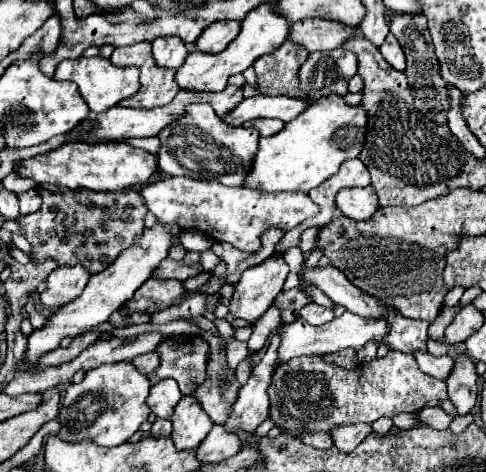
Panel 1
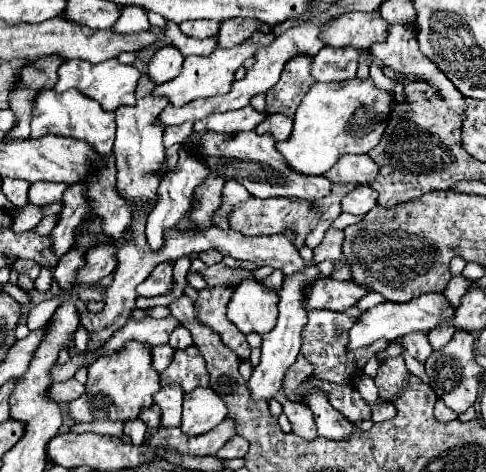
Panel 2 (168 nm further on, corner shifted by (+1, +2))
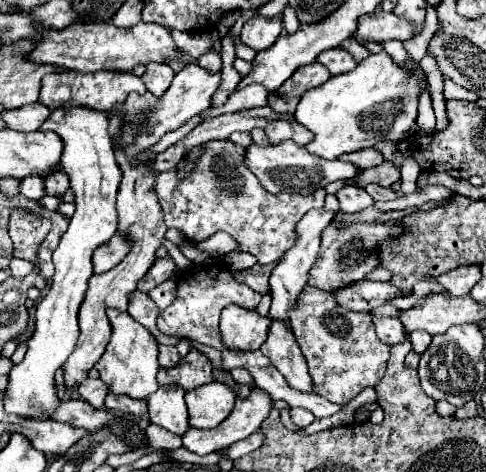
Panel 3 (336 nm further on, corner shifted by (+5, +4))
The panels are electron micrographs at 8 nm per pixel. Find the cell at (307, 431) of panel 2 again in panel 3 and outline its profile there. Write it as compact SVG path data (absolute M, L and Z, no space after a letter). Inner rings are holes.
M292 407L292 409L290 409L290 417L292 417L292 421L294 421L298 427L308 427L308 425L316 419L308 409L302 409L302 407Z

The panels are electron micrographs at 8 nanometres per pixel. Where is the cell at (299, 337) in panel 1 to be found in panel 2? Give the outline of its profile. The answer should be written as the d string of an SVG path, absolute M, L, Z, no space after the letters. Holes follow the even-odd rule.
M428 293L428 295L420 295L408 303L380 303L380 305L374 305L372 309L364 311L356 323L352 325L352 329L348 331L348 345L346 349L348 351L354 351L354 349L360 349L360 347L366 347L366 345L372 345L374 341L378 339L386 339L386 341L394 341L398 337L404 337L408 333L414 333L414 331L426 331L426 329L432 329L436 327L442 319L448 319L454 315L454 309L450 307L450 303L446 301L444 295L434 295L434 293Z

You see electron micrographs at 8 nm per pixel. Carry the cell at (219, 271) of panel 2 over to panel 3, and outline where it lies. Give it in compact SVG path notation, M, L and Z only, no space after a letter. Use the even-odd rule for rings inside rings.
M256 263L254 267L238 273L236 279L240 279L242 283L248 283L248 287L252 287L254 291L258 291L260 295L268 295L268 293L270 293L268 277L270 277L270 271L272 271L274 267L276 267L276 263L270 263L270 265L260 265L260 263Z

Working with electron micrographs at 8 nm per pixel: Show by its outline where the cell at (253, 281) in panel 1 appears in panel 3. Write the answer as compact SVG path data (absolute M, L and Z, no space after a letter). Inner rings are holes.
M228 305L220 317L222 345L232 351L256 351L268 335L268 317Z

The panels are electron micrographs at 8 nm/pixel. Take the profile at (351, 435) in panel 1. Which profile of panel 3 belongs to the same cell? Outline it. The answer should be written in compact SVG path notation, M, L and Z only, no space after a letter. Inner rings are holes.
M270 317L268 339L260 347L260 351L284 375L290 387L298 391L312 391L312 379L308 375L306 359L294 339L292 329L284 321Z

